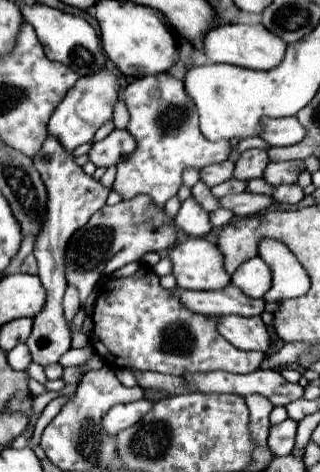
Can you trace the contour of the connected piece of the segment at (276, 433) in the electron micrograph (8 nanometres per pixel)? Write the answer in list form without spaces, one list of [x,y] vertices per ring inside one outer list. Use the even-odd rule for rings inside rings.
[[[290,418],[285,419],[279,425],[273,425],[269,429],[269,449],[273,455],[289,455],[293,445],[295,445],[295,436],[298,423]]]

